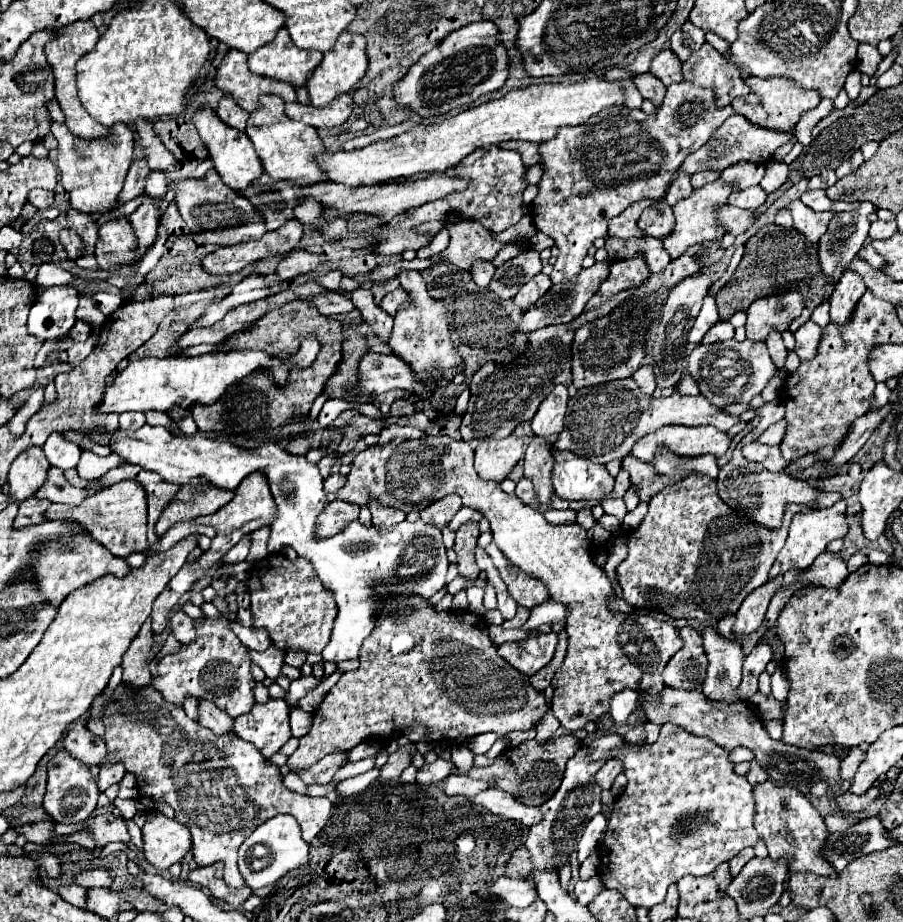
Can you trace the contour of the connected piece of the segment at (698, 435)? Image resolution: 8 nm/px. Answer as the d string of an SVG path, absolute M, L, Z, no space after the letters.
M666 425L658 431L642 437L632 447L632 455L650 463L658 445L666 445L670 451L684 455L684 457L696 457L696 455L706 455L706 453L720 457L730 449L732 437L728 433L716 431L714 427Z

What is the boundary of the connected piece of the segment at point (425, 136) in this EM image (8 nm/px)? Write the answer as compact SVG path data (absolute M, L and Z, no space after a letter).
M590 77L580 83L554 83L554 85L530 85L526 89L516 89L500 99L482 103L478 107L466 109L454 117L446 117L440 123L418 125L408 133L396 135L386 141L374 141L364 149L322 153L318 161L326 171L328 179L334 183L344 183L350 187L376 185L390 177L406 177L420 171L444 171L460 163L468 153L480 147L498 145L508 139L520 141L548 141L564 125L580 125L592 115L600 113L604 107L622 105L624 95L616 81L608 83L602 77Z

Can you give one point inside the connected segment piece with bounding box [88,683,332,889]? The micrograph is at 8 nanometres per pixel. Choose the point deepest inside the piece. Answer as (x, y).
(221, 788)

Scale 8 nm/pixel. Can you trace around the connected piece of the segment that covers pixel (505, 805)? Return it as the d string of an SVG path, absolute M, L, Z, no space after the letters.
M484 789L482 793L470 797L470 803L482 805L494 815L502 815L506 819L516 819L522 821L524 825L534 825L542 819L542 813L538 807L528 807L518 803L510 793L504 793L500 789Z

